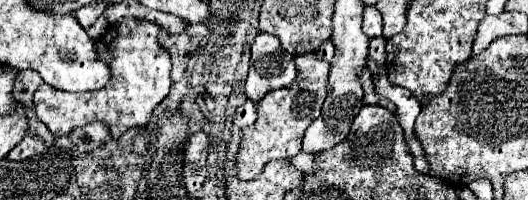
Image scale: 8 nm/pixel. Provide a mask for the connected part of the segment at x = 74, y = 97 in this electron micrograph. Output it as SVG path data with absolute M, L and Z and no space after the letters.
M134 17L122 19L118 25L108 27L106 33L94 41L98 59L110 67L108 83L100 91L86 93L68 93L50 85L42 85L34 93L36 117L54 135L68 135L76 127L88 125L92 121L102 121L112 137L122 137L132 127L148 125L152 109L168 95L172 87L170 55L158 43L158 33L160 27L156 23Z

